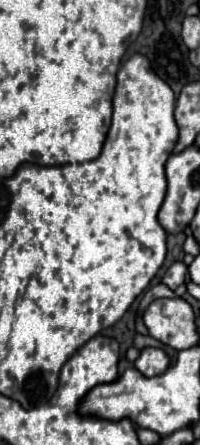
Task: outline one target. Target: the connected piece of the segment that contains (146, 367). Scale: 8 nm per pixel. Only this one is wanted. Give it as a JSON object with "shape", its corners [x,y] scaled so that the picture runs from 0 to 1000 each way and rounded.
{"shape":[[[730,780],[700,789],[700,802],[670,811],[670,825],[730,847],[810,843],[850,820],[850,802],[790,780]]]}

